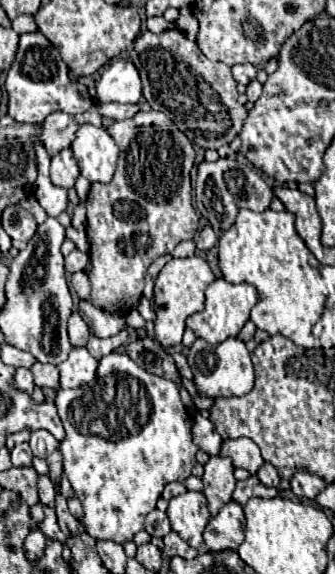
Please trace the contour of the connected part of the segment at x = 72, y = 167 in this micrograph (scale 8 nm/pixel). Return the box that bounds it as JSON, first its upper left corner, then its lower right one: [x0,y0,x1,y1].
[51,147,79,187]

